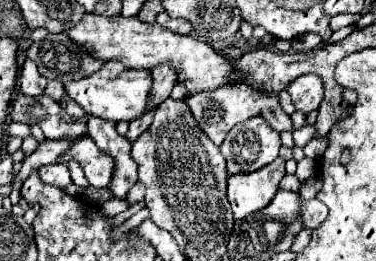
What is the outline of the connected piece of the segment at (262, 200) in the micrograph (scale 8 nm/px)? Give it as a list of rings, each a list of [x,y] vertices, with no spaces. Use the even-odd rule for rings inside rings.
[[[278,157],[260,171],[248,175],[228,177],[228,201],[232,205],[234,219],[244,219],[246,215],[264,209],[278,191],[280,179],[286,175],[284,159]]]

